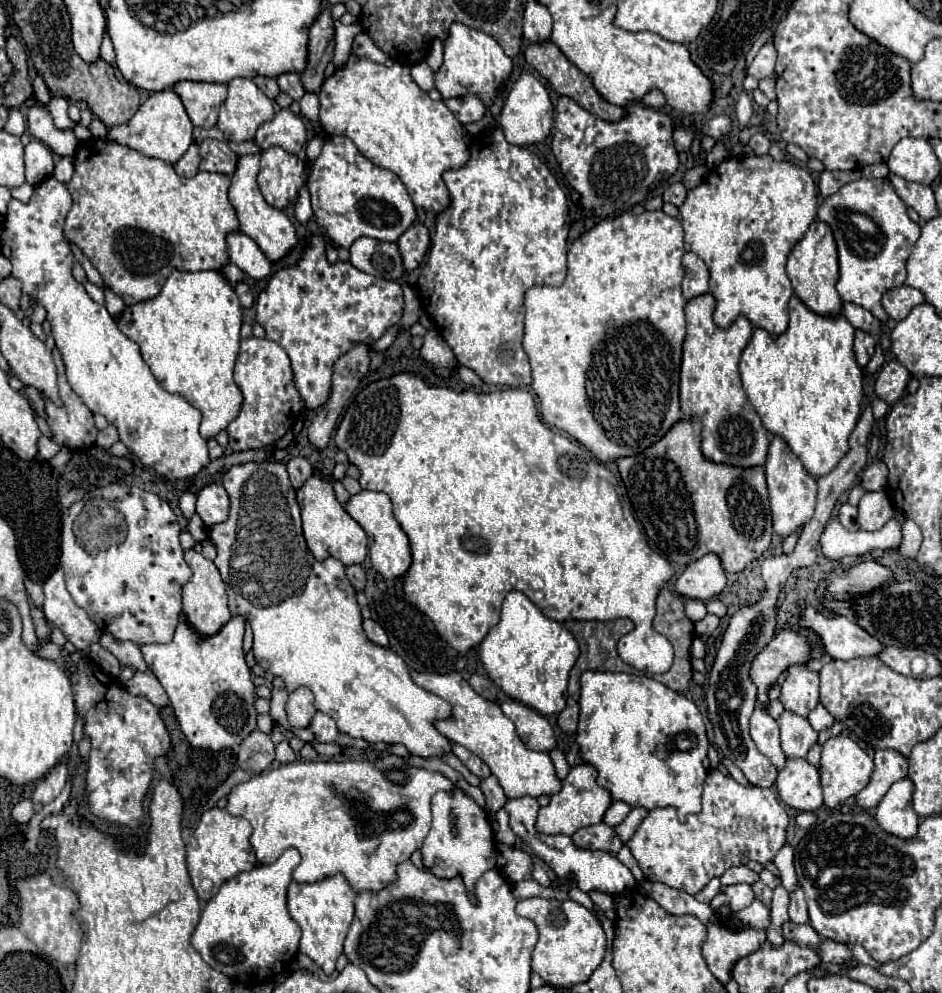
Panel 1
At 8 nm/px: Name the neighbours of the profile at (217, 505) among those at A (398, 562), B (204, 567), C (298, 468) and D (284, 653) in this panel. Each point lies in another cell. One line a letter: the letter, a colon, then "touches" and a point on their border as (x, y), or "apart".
A: apart
B: apart
C: apart
D: touches (229, 507)

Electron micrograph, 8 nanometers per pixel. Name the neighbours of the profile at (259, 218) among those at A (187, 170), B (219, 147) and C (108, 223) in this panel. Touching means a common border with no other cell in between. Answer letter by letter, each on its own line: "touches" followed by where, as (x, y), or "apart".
A: apart
B: touches (236, 166)
C: touches (232, 204)

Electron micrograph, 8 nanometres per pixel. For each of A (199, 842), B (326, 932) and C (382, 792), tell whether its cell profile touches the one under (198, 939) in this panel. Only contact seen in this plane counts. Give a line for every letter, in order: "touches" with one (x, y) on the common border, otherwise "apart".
A: touches (228, 879)
B: touches (292, 917)
C: touches (281, 854)

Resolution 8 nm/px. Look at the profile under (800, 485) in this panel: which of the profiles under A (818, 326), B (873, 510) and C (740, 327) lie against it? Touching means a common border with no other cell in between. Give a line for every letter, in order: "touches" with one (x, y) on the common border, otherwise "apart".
A: touches (796, 455)
B: apart
C: touches (766, 451)

